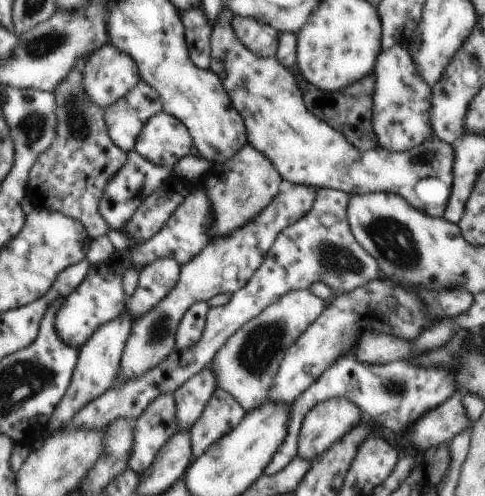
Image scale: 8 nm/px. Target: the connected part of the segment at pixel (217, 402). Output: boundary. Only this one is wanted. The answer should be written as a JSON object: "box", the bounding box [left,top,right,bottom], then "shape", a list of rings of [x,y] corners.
{"box":[190,387,244,456],"shape":[[[220,387],[214,390],[200,418],[190,429],[193,456],[202,456],[214,442],[238,426],[244,416],[243,406],[232,394]]]}

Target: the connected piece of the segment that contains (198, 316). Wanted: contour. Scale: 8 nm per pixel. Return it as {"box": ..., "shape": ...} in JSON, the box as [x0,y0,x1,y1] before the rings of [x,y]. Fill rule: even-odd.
{"box":[176,301,211,350],"shape":[[[200,301],[190,306],[176,330],[177,349],[186,350],[186,348],[194,346],[196,342],[200,342],[210,309],[211,306],[207,301]]]}

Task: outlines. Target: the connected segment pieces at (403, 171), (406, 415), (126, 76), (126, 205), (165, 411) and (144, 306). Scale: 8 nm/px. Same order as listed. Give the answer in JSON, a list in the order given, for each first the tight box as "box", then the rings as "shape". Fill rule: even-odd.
[{"box":[209,6,454,218],"shape":[[[224,6],[213,26],[209,69],[218,75],[231,101],[237,106],[246,124],[248,142],[270,158],[284,180],[315,189],[338,189],[350,195],[386,190],[400,194],[424,214],[434,218],[444,216],[446,198],[450,198],[452,188],[454,146],[436,137],[426,140],[416,150],[400,154],[388,150],[382,152],[380,147],[358,150],[341,132],[308,112],[294,76],[275,56],[254,54],[238,40],[232,28],[233,16],[232,10]]]},{"box":[263,352,456,474],"shape":[[[355,352],[342,354],[316,382],[313,382],[293,402],[290,410],[290,426],[284,444],[276,450],[276,454],[266,466],[263,474],[276,474],[286,468],[297,455],[297,438],[301,429],[302,421],[306,413],[319,402],[334,397],[348,398],[364,413],[366,418],[378,422],[380,428],[390,430],[396,438],[402,438],[402,432],[418,420],[424,412],[436,408],[444,400],[448,400],[452,394],[456,394],[456,370],[452,366],[414,366],[406,362],[390,362],[390,364],[362,364],[356,358]],[[372,392],[372,396],[368,394]]]},{"box":[81,42,141,109],"shape":[[[109,42],[84,60],[81,73],[82,84],[88,98],[103,109],[108,109],[110,105],[128,94],[141,81],[134,58],[130,58],[130,54],[114,48]]]},{"box":[98,150,174,229],"shape":[[[136,150],[127,153],[128,158],[124,162],[124,166],[116,174],[114,178],[110,178],[110,182],[106,184],[102,198],[98,202],[98,212],[104,218],[104,222],[108,224],[109,229],[121,229],[123,224],[132,218],[135,210],[138,210],[140,203],[154,190],[158,190],[170,178],[174,181],[173,167],[158,166],[146,160],[144,156],[140,156]]]},{"box":[130,394,177,472],"shape":[[[160,394],[134,422],[134,450],[130,454],[130,470],[142,472],[152,466],[158,451],[177,432],[174,394]]]},{"box":[125,258,181,321],"shape":[[[158,258],[139,271],[138,286],[125,303],[132,321],[142,318],[176,286],[181,266],[174,258]]]}]

